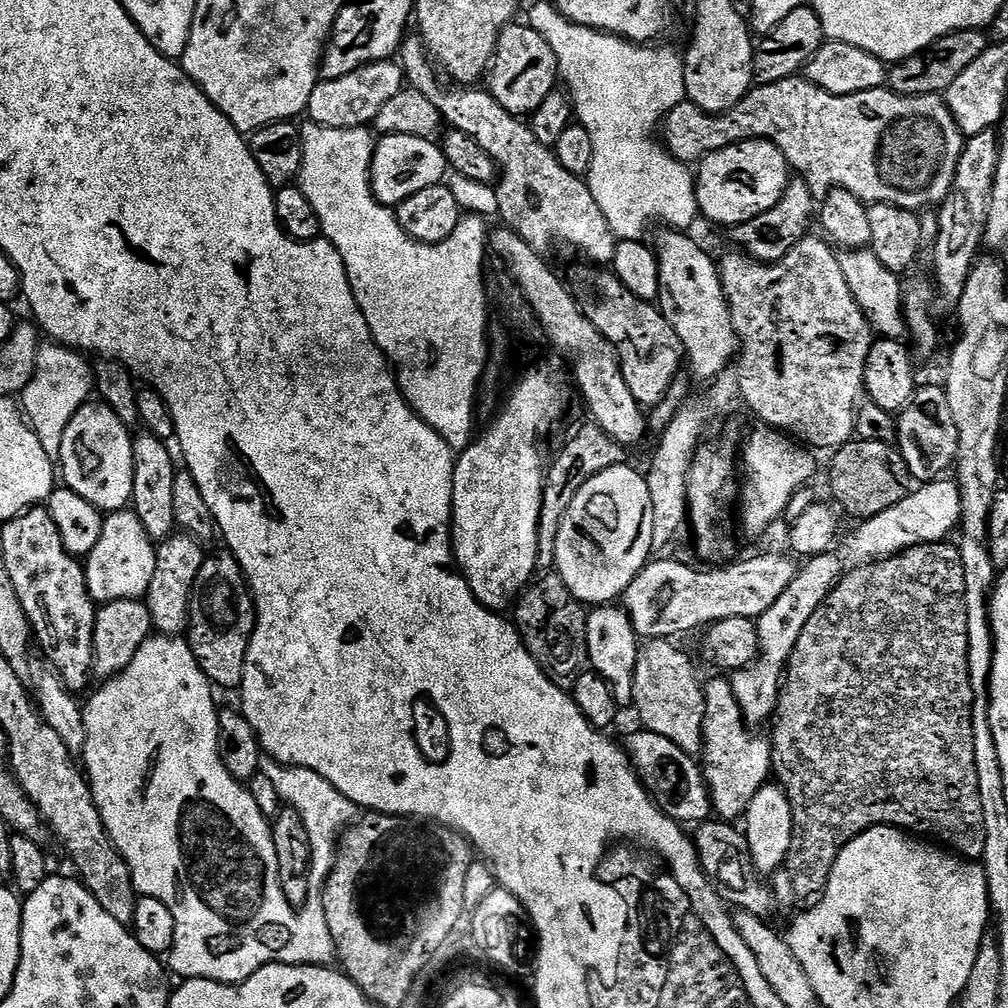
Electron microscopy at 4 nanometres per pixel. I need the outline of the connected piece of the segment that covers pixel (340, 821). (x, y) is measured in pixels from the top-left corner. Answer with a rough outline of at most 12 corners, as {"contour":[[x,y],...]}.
{"contour":[[267,753],[259,773],[309,831],[311,872],[333,868],[356,804],[316,771]]}

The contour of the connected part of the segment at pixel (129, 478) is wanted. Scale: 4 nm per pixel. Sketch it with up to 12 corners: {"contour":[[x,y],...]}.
{"contour":[[103,402],[62,434],[58,468],[107,514],[134,490],[134,436]]}

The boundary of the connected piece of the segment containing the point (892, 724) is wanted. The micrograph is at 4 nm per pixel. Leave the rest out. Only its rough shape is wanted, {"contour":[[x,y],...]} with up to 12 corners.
{"contour":[[955,543],[848,572],[771,725],[797,901],[903,828],[979,861]]}

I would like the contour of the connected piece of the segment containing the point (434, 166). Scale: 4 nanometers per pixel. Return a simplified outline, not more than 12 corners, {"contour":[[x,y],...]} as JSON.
{"contour":[[385,136],[372,154],[372,192],[395,206],[441,183],[439,143]]}

